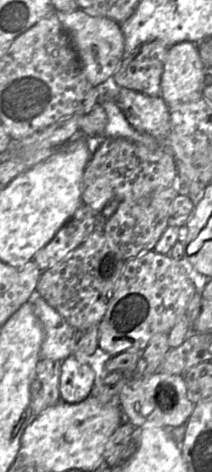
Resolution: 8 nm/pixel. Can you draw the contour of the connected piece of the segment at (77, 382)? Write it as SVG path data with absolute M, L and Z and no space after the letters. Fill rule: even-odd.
M71 354L61 364L60 401L70 404L82 402L91 395L94 379L93 369Z

